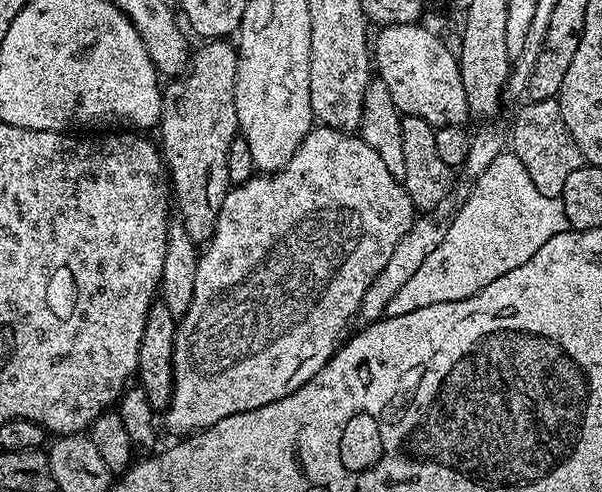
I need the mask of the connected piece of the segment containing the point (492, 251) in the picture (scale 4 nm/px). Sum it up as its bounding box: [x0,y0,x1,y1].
[388,151,570,316]

